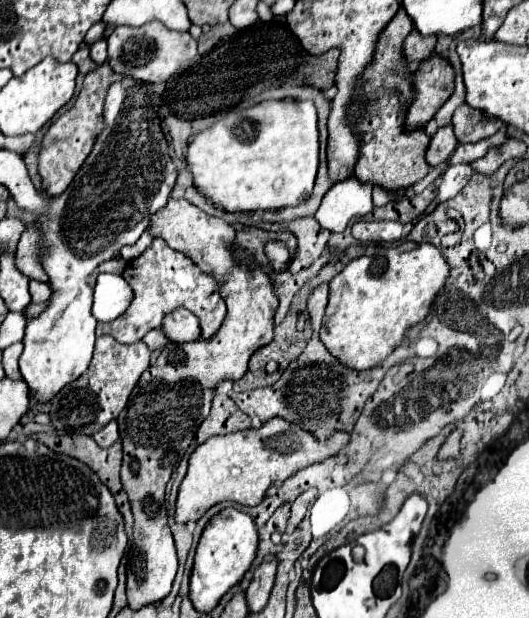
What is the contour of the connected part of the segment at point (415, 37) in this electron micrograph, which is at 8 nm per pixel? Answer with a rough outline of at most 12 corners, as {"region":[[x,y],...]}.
{"region":[[413,30],[403,44],[407,62],[431,56],[437,38]]}

